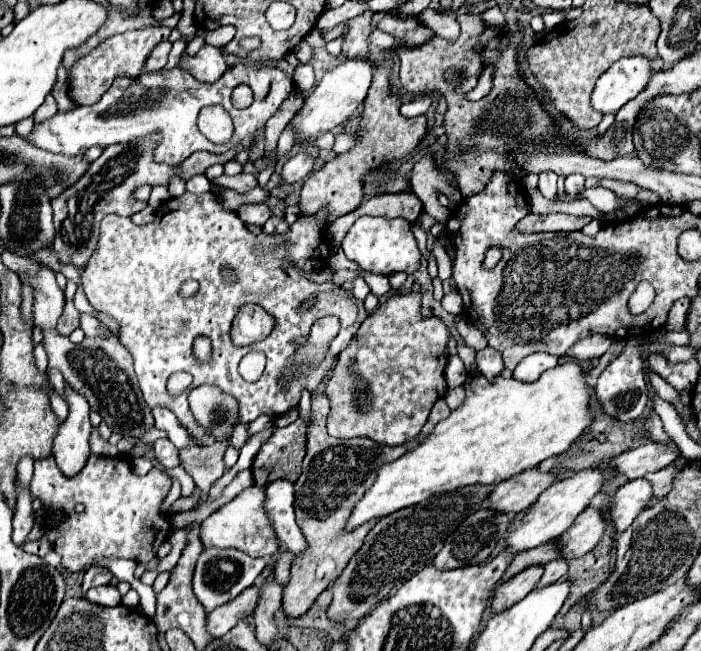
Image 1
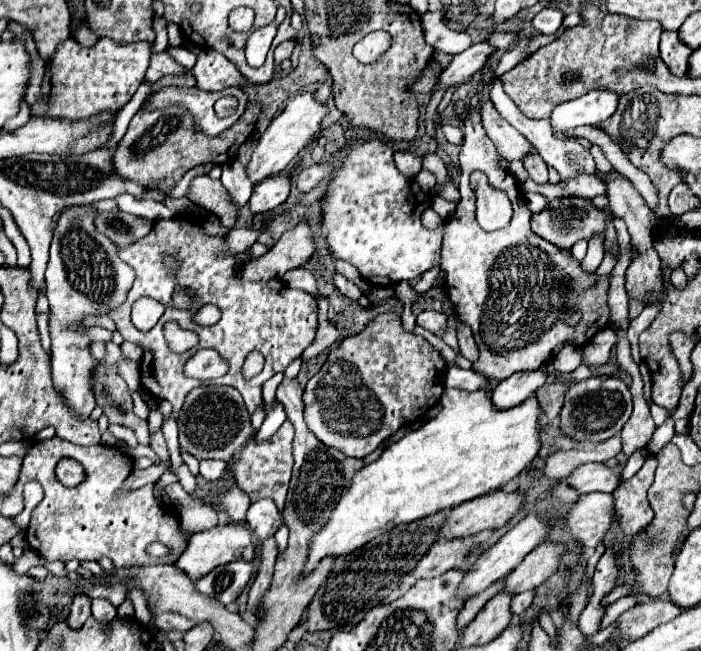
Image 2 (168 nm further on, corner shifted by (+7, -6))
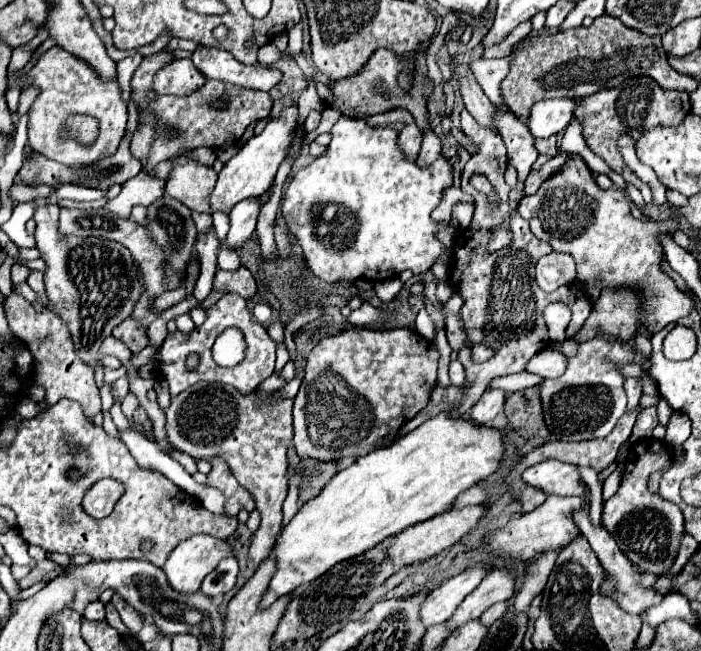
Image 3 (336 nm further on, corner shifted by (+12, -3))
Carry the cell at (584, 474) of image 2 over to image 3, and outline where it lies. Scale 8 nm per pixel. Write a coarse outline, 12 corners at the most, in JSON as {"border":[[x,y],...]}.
{"border":[[544,460],[522,480],[546,494],[584,496],[574,464]]}

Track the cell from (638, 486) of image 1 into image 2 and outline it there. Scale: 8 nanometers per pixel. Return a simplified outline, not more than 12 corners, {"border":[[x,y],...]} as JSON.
{"border":[[583,495],[567,515],[571,535],[597,547],[611,531],[613,495]]}

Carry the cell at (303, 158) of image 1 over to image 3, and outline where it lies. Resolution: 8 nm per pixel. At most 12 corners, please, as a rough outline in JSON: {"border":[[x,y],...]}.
{"border":[[244,200],[230,212],[228,248],[242,248],[256,228],[260,200]]}

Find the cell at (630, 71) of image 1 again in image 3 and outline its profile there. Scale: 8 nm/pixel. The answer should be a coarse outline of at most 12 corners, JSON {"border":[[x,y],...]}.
{"border":[[574,98],[540,100],[530,108],[534,138],[550,138],[574,118]]}

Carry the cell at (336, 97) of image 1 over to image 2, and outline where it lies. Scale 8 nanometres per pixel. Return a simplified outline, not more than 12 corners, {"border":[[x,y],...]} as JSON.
{"border":[[295,95],[259,137],[253,185],[281,173],[321,131],[327,101]]}

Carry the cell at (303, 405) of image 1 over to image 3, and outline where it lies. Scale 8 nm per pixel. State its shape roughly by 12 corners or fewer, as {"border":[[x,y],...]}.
{"border":[[438,414],[302,504],[268,608],[446,512],[498,470],[498,430]]}

